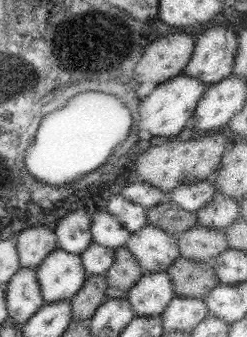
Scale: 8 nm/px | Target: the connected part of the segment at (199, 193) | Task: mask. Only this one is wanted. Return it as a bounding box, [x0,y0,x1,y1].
[166,178,215,212]

